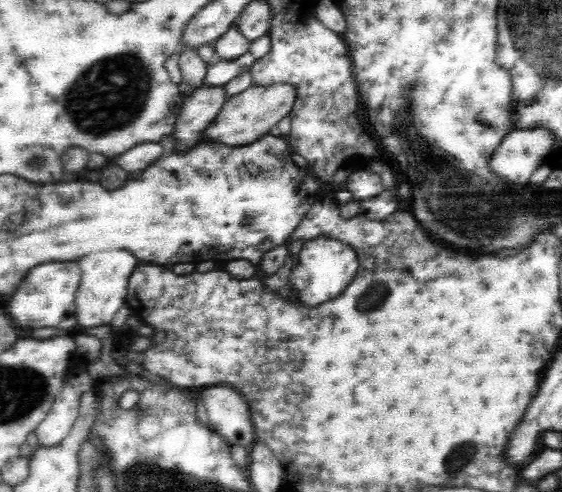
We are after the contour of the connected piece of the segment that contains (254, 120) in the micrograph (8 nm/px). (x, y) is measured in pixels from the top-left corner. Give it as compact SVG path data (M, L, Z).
M270 84L248 86L248 89L226 100L218 115L202 131L201 142L215 142L228 146L245 146L271 133L274 126L288 116L295 105L297 94L292 84Z

